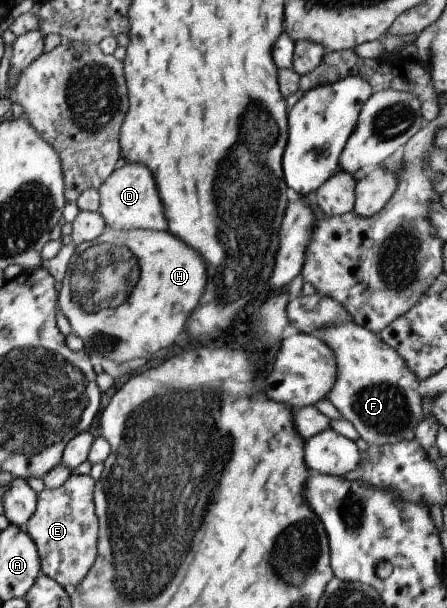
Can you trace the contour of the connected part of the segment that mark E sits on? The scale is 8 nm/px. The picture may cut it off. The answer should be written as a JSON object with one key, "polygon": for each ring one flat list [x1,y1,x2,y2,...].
{"polygon":[[73,472,60,487,45,487,38,493,34,515,28,525,24,525,38,548,41,573,67,590,75,588,88,575,97,556,99,521,93,501,95,485,96,481,90,475]]}

